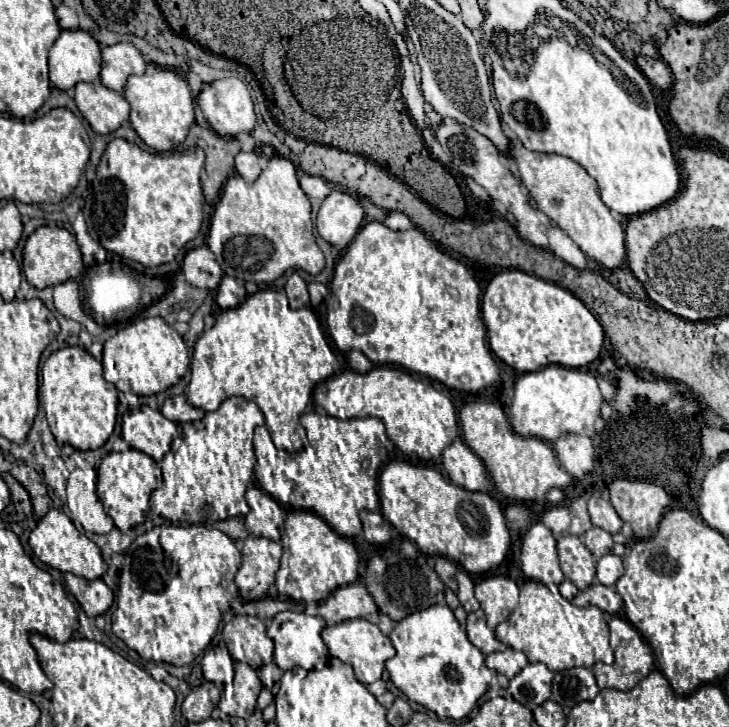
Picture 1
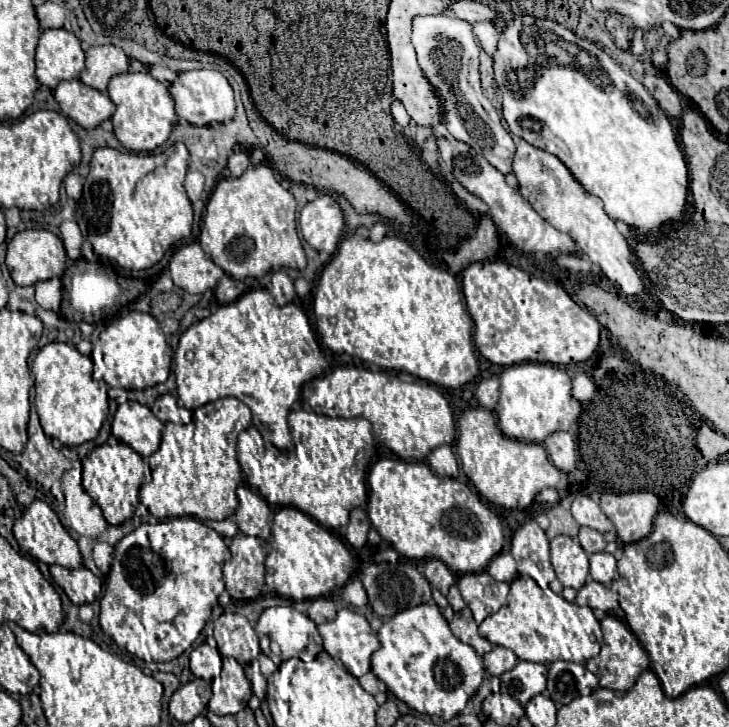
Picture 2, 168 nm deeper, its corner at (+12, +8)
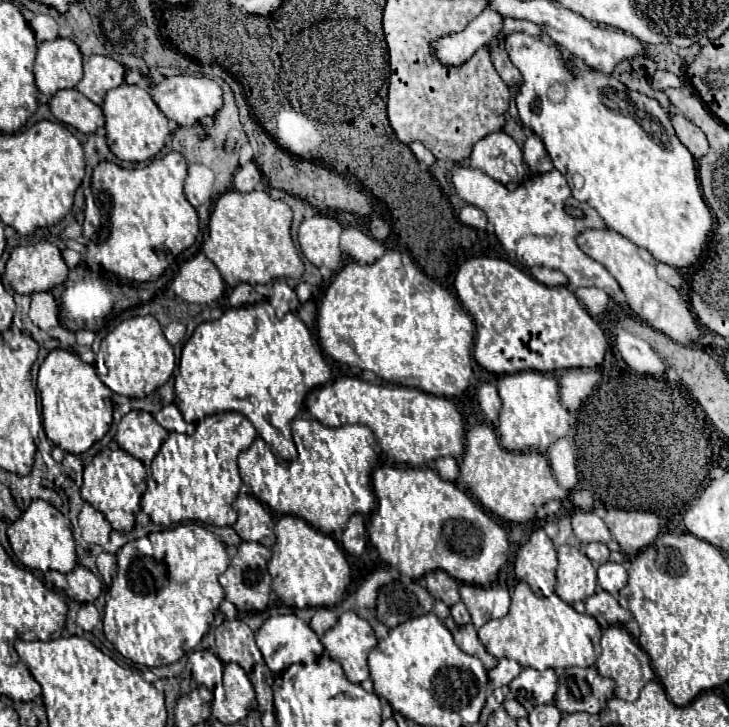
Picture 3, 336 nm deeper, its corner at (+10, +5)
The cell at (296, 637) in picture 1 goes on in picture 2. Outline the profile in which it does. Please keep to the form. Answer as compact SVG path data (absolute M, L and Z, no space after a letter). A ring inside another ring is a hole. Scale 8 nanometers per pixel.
M292 607L264 609L258 623L256 623L256 633L260 637L262 653L268 655L276 665L282 661L288 661L292 657L298 657L306 663L306 661L312 661L322 651L322 637L318 635L316 623L308 615L304 615Z

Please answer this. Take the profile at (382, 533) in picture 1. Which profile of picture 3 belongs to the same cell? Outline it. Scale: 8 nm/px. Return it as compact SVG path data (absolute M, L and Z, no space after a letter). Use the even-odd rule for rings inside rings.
M352 514L342 534L342 548L352 556L360 556L366 550L366 542L368 542L368 536L366 536L366 526L364 526L364 516Z

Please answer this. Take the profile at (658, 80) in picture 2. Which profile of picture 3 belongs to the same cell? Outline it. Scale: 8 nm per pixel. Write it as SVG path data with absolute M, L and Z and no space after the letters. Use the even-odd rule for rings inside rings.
M674 114L672 116L672 126L674 126L678 138L682 140L682 144L692 152L692 156L696 160L708 154L708 140L706 140L704 132L700 128L696 128L690 120L686 120L684 116Z

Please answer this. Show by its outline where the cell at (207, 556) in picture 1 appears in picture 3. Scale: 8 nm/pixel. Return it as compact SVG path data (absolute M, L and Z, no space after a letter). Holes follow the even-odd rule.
M180 524L146 538L152 544L155 560L166 562L166 586L154 590L154 594L134 594L134 590L126 586L126 574L118 570L104 608L104 636L124 658L152 668L178 662L184 654L190 654L210 630L214 612L224 600L218 576L226 570L230 558L218 536L200 524ZM168 550L170 558L164 558ZM130 594L134 594L134 598L130 598Z

